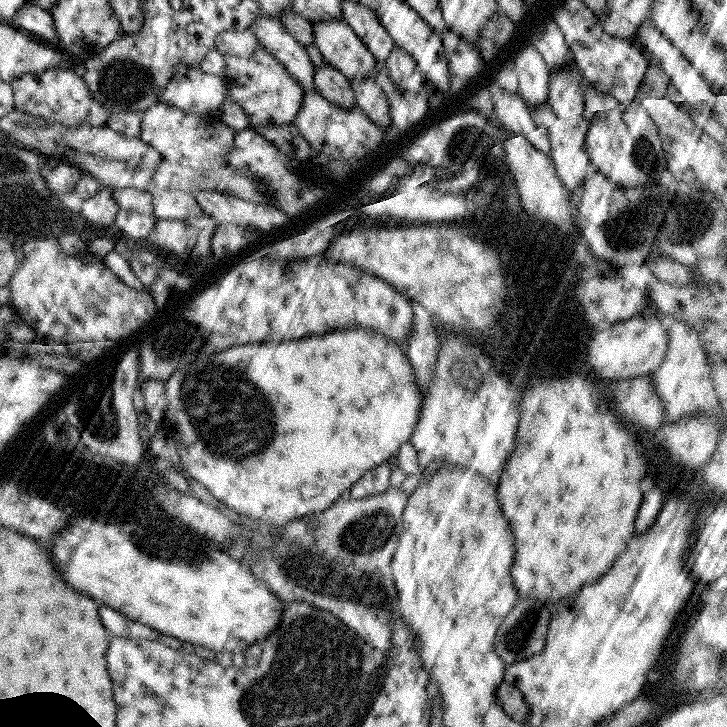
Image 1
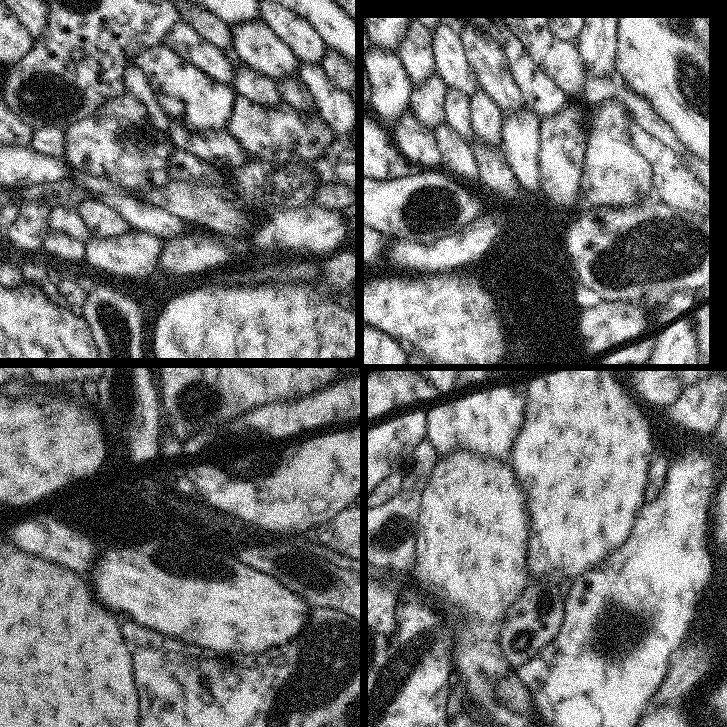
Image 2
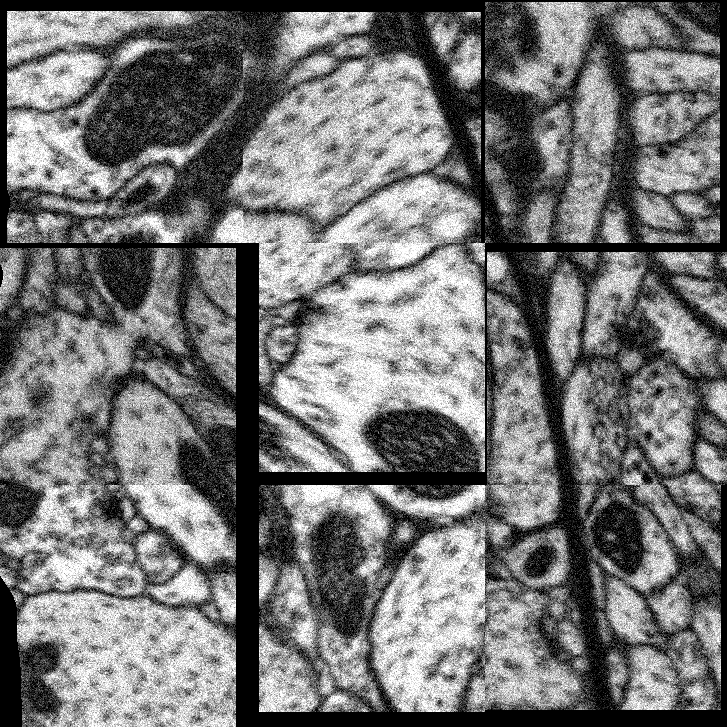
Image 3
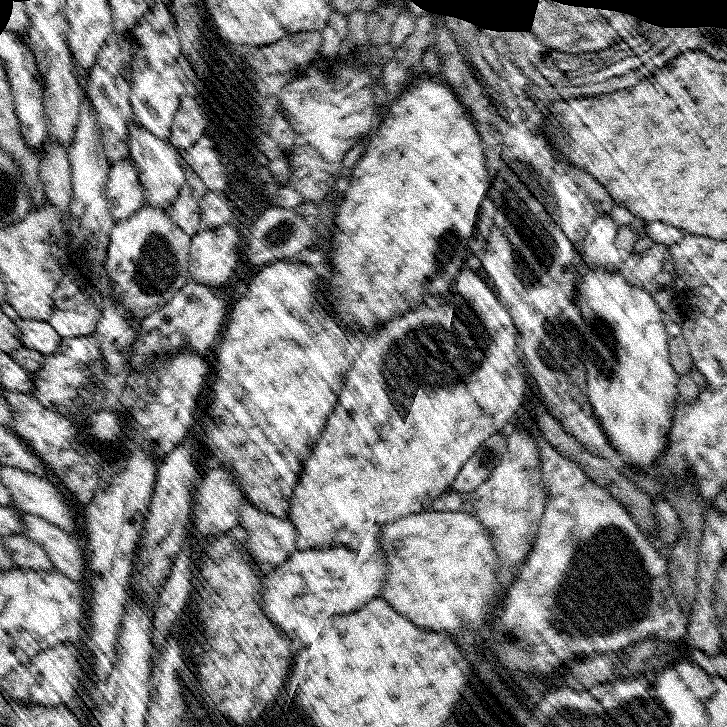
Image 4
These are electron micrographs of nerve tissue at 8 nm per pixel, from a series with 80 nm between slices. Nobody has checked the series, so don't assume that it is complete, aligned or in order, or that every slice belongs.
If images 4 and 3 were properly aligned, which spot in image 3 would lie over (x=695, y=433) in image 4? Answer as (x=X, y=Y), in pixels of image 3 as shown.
(x=78, y=396)

